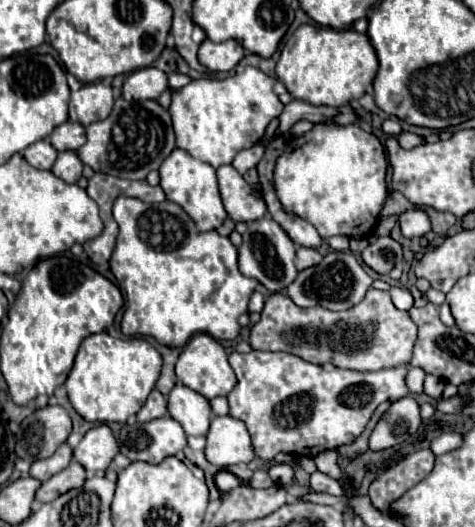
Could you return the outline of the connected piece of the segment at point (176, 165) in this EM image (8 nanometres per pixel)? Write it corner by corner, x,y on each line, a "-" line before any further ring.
175,149
163,161
163,167
159,167
159,175
161,175
161,187
167,195
167,199
173,203
179,203
187,211
187,215
191,215
191,219
195,219
199,231
217,229
227,219
227,211
221,203
219,189
217,189
217,175
209,163
203,163
203,161
191,157
183,149

